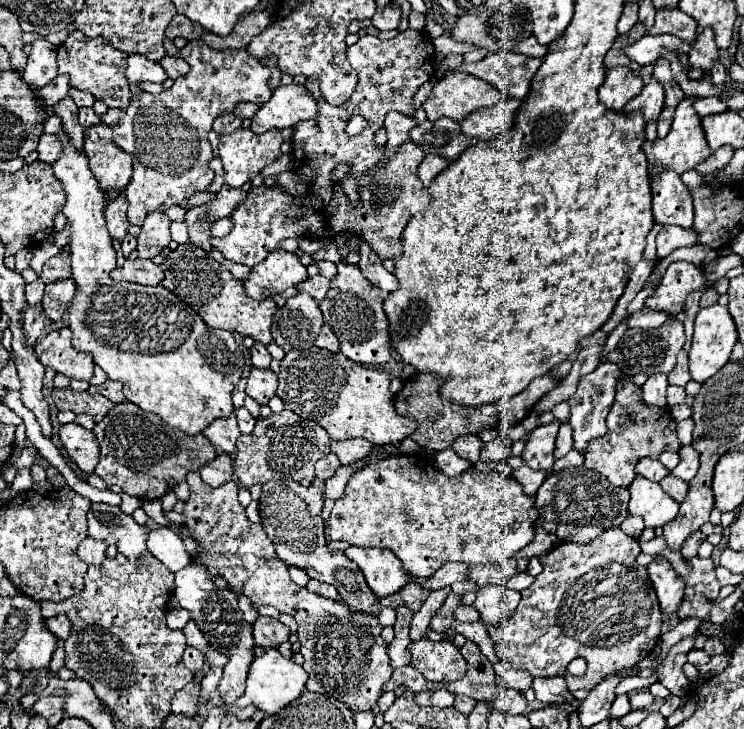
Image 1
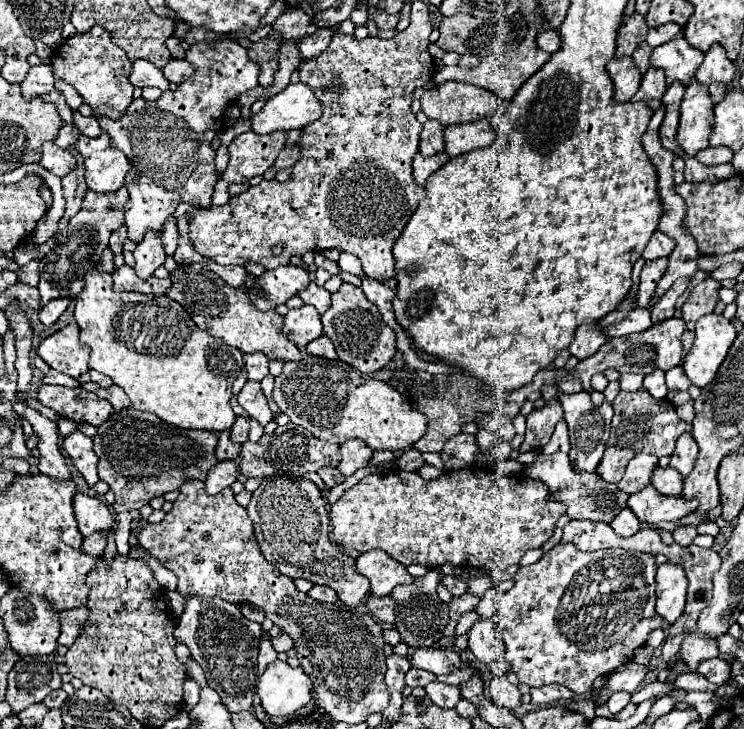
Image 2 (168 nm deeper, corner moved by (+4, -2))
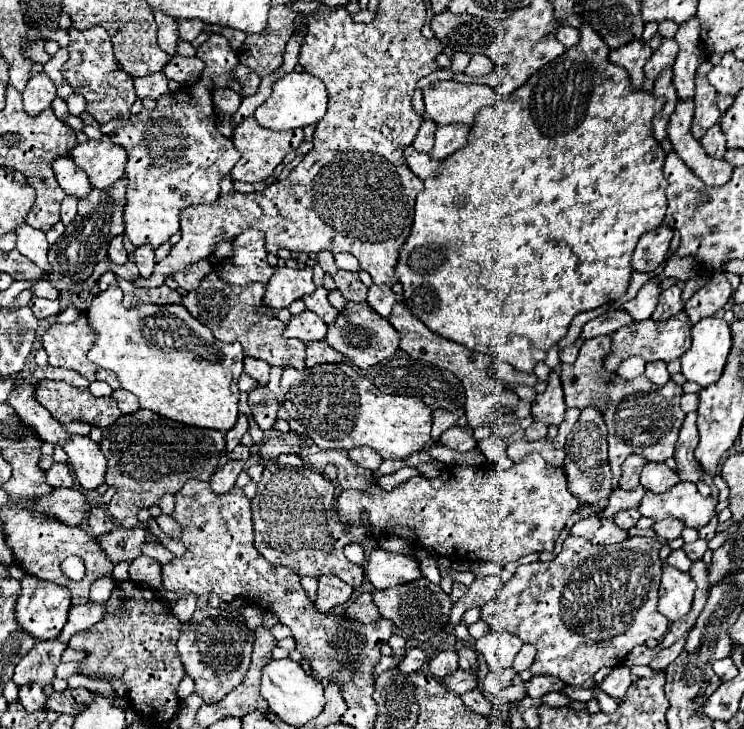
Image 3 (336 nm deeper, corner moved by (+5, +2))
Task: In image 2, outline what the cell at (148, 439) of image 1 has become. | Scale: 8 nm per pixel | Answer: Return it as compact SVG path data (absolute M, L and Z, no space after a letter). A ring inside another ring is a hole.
M135 408L113 412L97 428L93 442L95 454L99 456L99 478L115 492L115 512L139 510L149 500L179 490L189 478L205 480L209 468L217 464L217 432L181 430L151 412L139 412Z

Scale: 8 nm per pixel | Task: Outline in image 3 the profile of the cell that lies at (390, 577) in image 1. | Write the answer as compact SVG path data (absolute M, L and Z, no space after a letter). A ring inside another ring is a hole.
M376 548L370 552L364 570L376 590L394 588L398 584L406 584L410 580L414 582L422 578L420 566L412 556L386 552L382 548Z

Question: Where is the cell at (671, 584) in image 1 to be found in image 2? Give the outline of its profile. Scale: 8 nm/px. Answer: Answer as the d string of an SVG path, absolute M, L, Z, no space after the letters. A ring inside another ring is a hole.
M667 562L657 568L655 582L657 582L657 614L667 624L673 624L685 608L685 592L687 592L685 572L681 566Z

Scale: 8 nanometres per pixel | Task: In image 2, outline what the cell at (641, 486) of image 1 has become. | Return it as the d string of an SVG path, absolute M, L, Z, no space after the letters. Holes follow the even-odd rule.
M651 484L641 492L631 494L627 500L631 512L639 518L639 522L659 524L663 520L679 520L691 514L697 508L697 502L683 500L683 496L665 496L659 494Z

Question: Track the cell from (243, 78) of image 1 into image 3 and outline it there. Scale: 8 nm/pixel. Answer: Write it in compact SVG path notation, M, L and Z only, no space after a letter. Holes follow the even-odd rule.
M212 34L210 40L198 48L196 56L206 64L200 82L160 98L154 110L142 110L138 116L112 120L102 126L102 134L120 144L128 154L124 224L128 240L136 248L150 244L156 250L168 242L170 236L180 230L180 210L216 200L220 194L220 178L230 174L238 162L238 150L232 140L216 130L212 86L228 86L228 82L234 80L232 70L240 60L222 34Z

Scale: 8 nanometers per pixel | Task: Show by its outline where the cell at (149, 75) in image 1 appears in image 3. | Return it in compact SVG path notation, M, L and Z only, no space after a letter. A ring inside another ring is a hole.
M162 72L148 74L144 78L134 78L134 88L138 98L160 98L168 94L168 78Z

